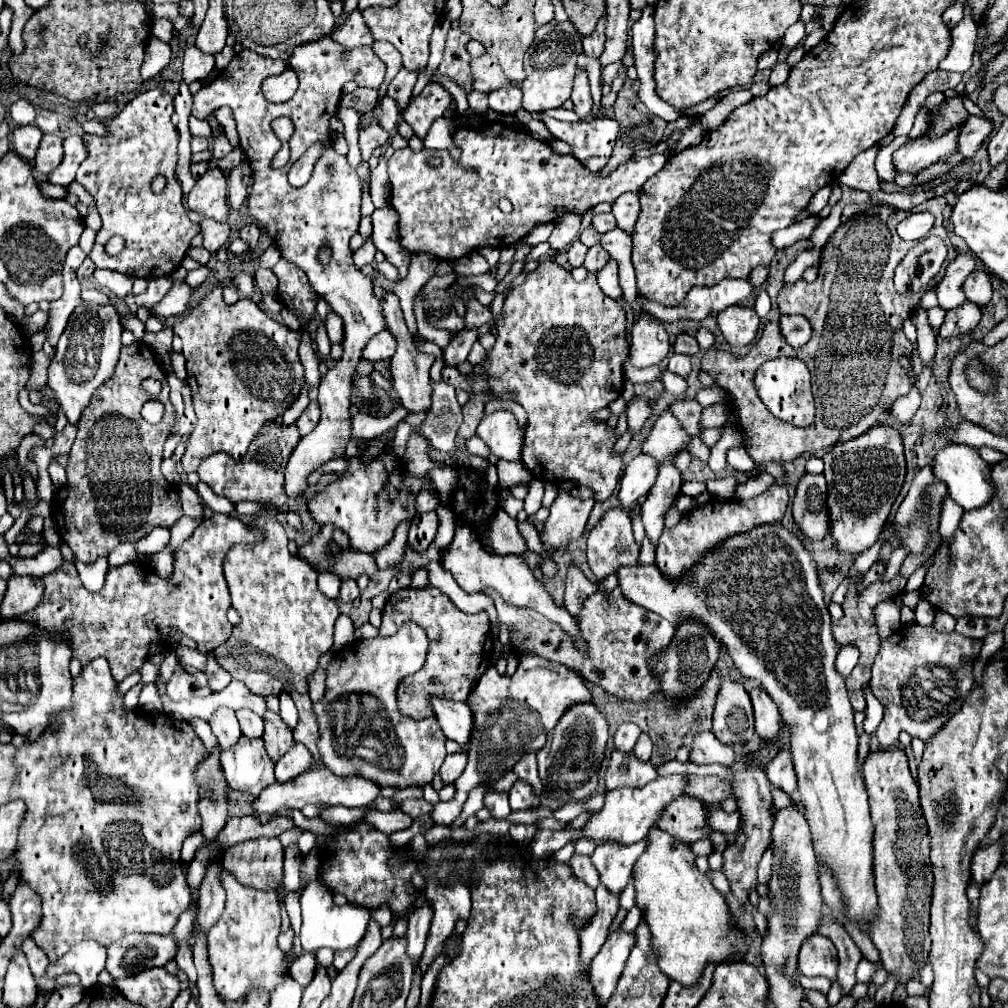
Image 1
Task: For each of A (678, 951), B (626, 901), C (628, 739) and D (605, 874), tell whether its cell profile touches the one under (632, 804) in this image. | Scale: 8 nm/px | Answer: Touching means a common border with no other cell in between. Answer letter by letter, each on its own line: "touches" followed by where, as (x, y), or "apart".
A: touches (649, 831)
B: apart
C: apart
D: touches (621, 843)

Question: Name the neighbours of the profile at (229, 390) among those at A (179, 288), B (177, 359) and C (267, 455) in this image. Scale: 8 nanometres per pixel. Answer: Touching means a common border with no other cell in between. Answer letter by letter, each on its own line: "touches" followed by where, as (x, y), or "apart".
A: touches (182, 315)
B: touches (185, 365)
C: touches (246, 450)

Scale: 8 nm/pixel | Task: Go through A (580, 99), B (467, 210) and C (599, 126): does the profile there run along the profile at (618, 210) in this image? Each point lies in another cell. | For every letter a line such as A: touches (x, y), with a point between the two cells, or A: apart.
A: apart
B: touches (624, 192)
C: apart

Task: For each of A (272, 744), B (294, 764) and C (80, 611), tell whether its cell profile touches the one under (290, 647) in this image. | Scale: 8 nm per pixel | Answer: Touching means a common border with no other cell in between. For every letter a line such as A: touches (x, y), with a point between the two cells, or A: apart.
A: touches (293, 737)
B: touches (309, 752)
C: touches (226, 554)

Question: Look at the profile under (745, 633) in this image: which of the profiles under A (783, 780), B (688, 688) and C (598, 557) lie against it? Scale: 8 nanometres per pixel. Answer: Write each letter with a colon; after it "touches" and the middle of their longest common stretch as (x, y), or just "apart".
A: touches (794, 769)
B: touches (707, 626)
C: touches (626, 565)

